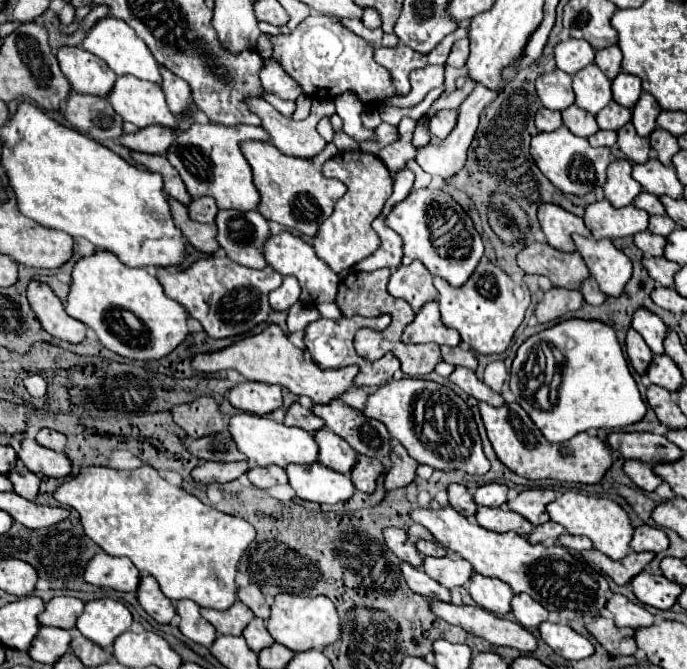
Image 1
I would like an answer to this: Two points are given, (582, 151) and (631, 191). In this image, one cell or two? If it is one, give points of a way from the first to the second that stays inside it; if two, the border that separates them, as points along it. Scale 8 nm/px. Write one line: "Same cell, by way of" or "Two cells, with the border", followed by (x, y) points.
Two cells, with the border (601, 191), (601, 189), (604, 187), (604, 184), (607, 182), (607, 169), (609, 168), (609, 165), (612, 163), (613, 160)

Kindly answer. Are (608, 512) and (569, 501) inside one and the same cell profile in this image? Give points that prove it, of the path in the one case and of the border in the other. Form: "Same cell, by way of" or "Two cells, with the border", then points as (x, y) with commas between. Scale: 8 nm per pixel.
Same cell, by way of (588, 513)

